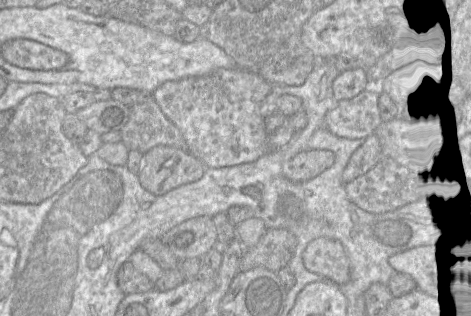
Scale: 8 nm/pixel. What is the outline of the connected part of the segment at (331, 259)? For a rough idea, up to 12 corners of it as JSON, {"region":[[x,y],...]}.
{"region":[[319,237],[303,252],[306,269],[343,285],[350,260],[338,240]]}

